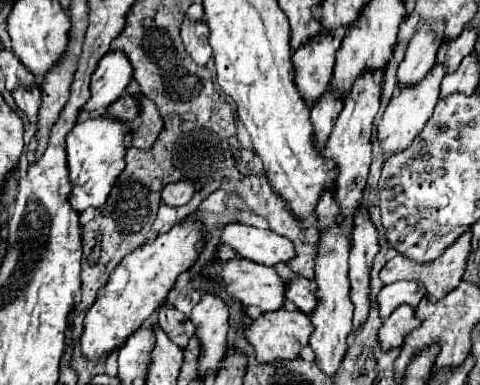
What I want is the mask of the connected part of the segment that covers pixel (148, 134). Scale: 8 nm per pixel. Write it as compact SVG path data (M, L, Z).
M137 95L141 103L141 125L133 131L131 145L143 151L149 151L153 147L153 141L157 141L161 129L163 129L163 117L159 109L143 95Z

